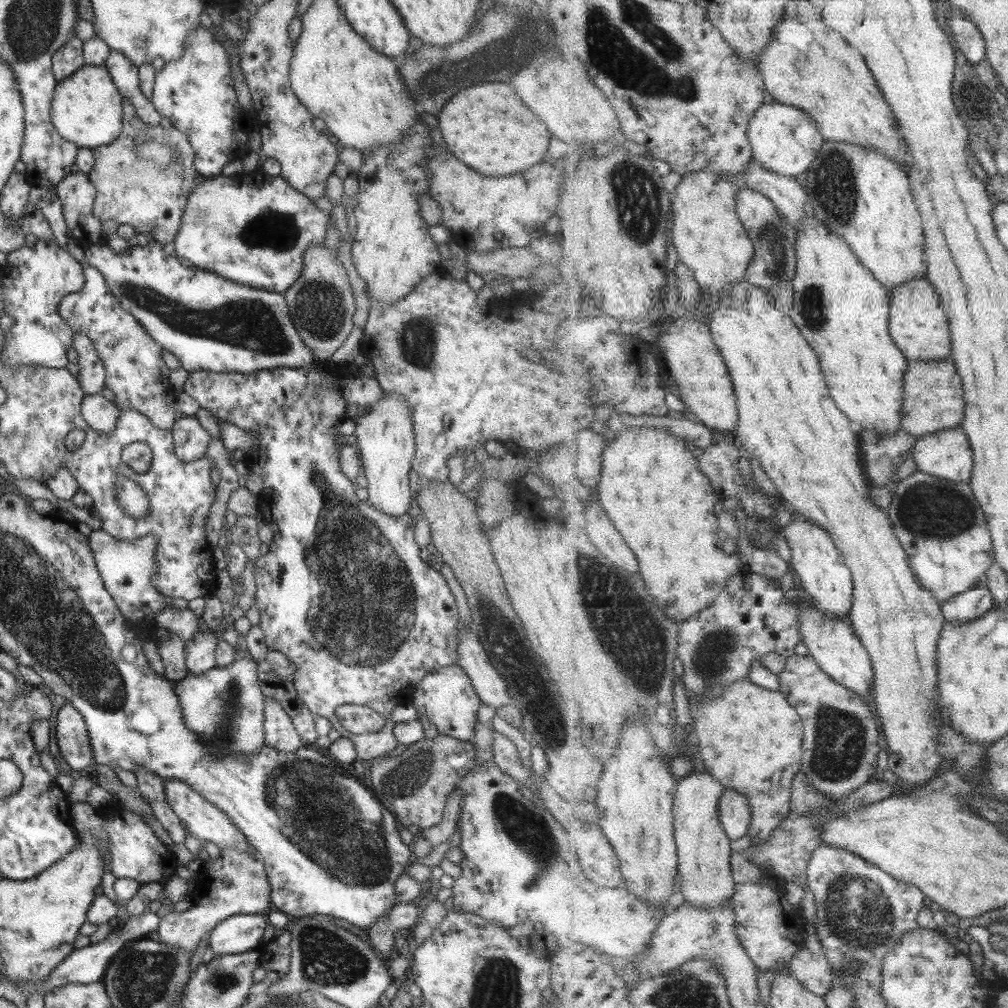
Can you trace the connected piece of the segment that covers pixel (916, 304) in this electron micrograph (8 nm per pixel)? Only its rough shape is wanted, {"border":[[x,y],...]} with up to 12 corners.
{"border":[[928,279],[891,290],[892,339],[925,362],[953,358],[951,323]]}

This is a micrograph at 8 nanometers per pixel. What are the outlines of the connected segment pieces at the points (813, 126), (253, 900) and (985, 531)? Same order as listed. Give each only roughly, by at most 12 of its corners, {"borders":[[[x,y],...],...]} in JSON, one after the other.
{"borders":[[[771,99],[748,137],[767,170],[808,172],[827,141],[801,107]],[[219,849],[195,873],[194,904],[164,916],[159,943],[193,952],[225,918],[266,914],[253,850]],[[917,470],[887,513],[945,604],[996,554],[970,483]]]}

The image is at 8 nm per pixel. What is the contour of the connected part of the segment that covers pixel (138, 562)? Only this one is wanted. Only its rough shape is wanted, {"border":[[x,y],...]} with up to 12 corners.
{"border":[[153,533],[87,536],[109,596],[140,640],[173,607],[152,585]]}

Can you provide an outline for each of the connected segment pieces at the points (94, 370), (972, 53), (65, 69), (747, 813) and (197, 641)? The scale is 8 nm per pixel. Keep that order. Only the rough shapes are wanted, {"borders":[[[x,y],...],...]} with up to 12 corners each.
{"borders":[[[75,334],[79,386],[87,394],[104,386],[104,369],[93,343]],[[953,6],[949,26],[973,64],[985,60],[983,34]],[[69,35],[51,57],[55,82],[84,65],[82,41]],[[725,789],[720,821],[732,841],[745,837],[753,818],[749,797]],[[201,628],[184,644],[187,672],[216,666],[219,632]]]}

